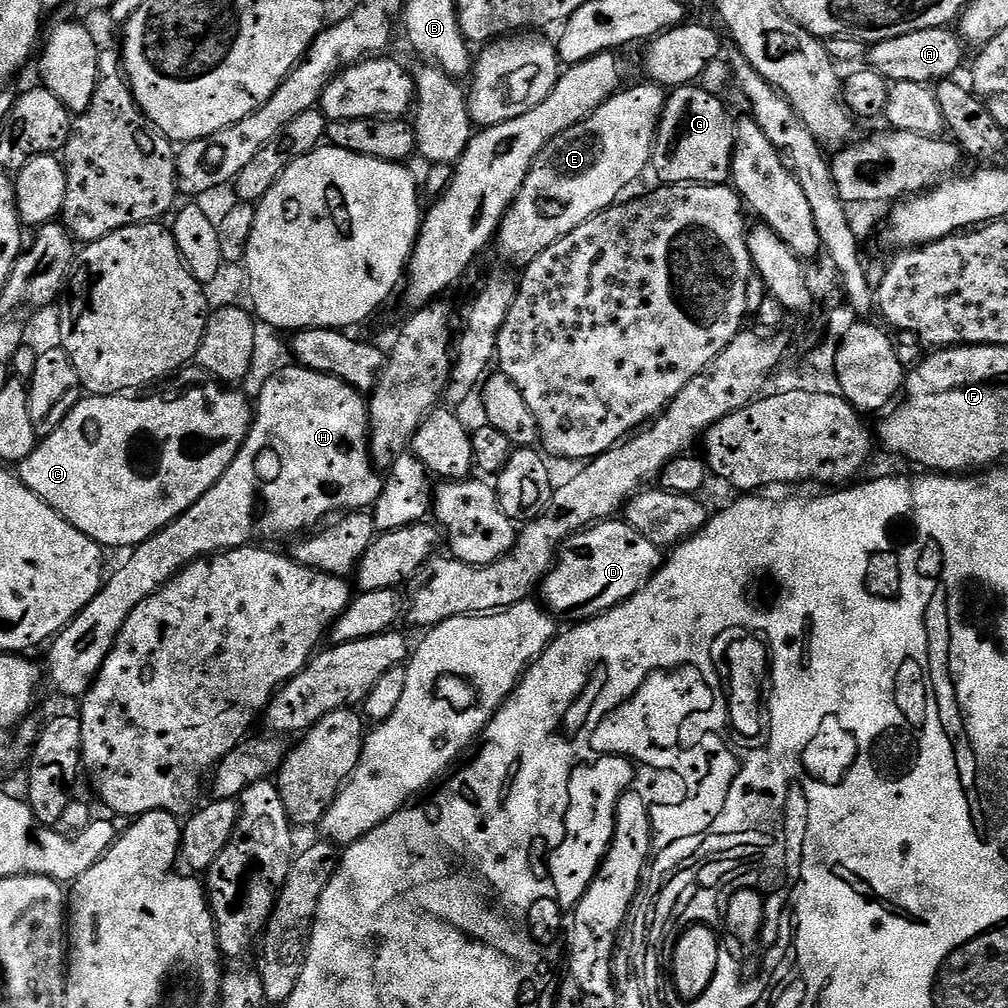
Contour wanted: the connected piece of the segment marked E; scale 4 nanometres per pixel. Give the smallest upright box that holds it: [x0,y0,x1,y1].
[494,82,666,266]

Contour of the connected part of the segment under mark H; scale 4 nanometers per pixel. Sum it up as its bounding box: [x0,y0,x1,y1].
[48,366,384,698]

